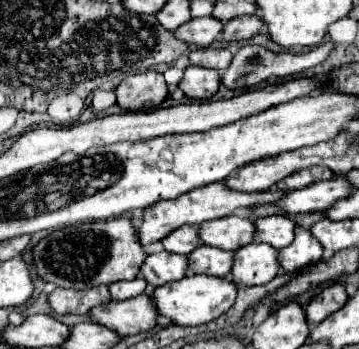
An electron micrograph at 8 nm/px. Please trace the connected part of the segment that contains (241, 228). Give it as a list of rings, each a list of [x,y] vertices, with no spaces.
[[[229,215],[217,221],[203,223],[199,231],[205,245],[219,247],[225,251],[237,251],[239,247],[245,247],[253,241],[255,223],[239,215]]]

